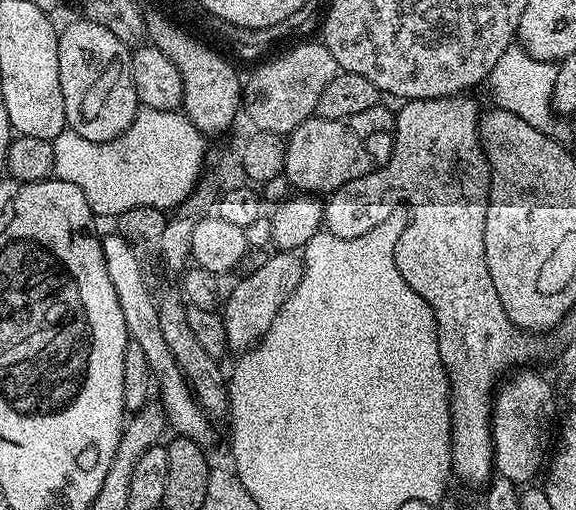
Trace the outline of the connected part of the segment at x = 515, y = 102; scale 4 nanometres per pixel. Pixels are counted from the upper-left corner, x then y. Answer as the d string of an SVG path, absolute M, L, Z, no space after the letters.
M521 46L504 50L504 55L501 56L500 62L496 62L488 81L490 92L494 95L493 103L516 114L516 118L524 118L528 126L536 126L536 130L549 133L556 119L552 107L552 86L556 82L557 69L557 63L540 60Z

